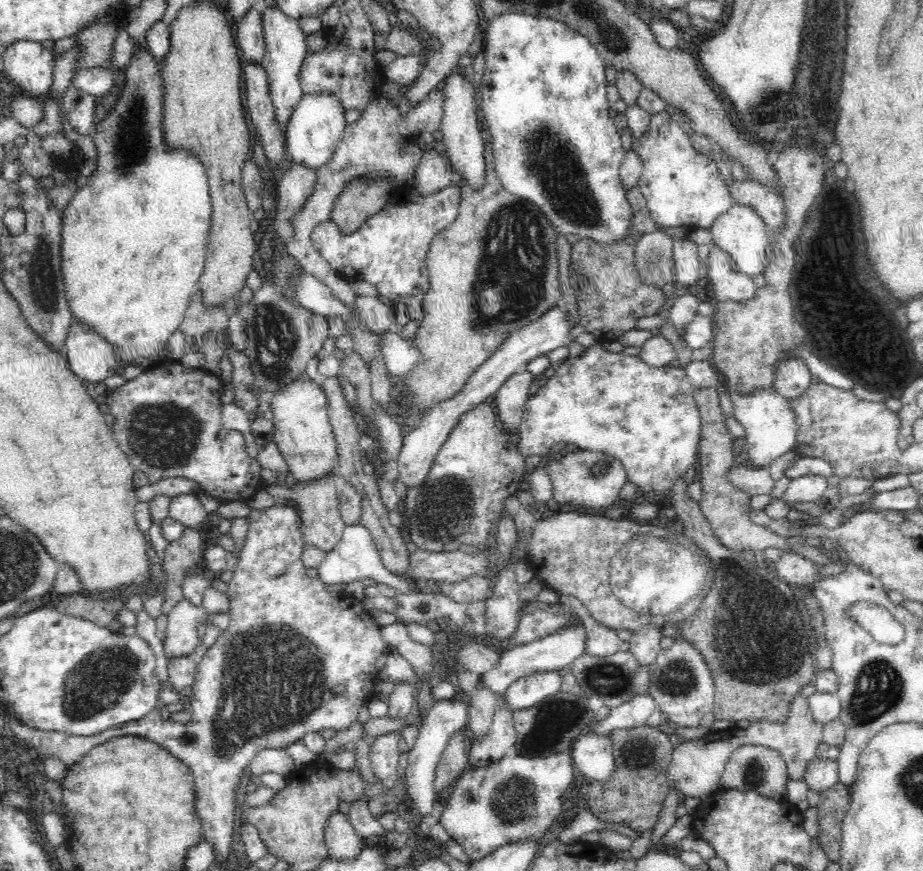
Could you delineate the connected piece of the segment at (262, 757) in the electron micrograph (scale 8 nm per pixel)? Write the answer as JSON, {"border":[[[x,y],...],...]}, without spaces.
{"border":[[[268,748],[262,750],[250,763],[247,768],[248,777],[259,779],[266,772],[276,772],[286,776],[297,769],[294,760],[287,755],[286,750],[278,748]]]}

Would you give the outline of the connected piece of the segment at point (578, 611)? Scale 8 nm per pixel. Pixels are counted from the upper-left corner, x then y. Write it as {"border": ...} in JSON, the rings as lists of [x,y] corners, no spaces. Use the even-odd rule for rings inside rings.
{"border":[[[559,596],[558,602],[569,607],[583,623],[586,631],[585,646],[587,648],[585,648],[585,651],[588,650],[591,656],[612,656],[612,654],[620,651],[619,631],[598,624],[578,598]]]}

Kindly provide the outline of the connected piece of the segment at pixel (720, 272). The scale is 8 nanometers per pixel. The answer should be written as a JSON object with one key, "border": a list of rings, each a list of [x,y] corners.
{"border":[[[711,242],[710,248],[711,252],[707,259],[708,279],[716,299],[744,302],[756,294],[753,280],[736,269],[732,257],[716,247],[714,242]]]}

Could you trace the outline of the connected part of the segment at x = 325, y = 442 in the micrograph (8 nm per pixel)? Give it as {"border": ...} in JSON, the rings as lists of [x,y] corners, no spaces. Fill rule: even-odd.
{"border":[[[309,374],[300,376],[292,382],[286,382],[276,390],[278,394],[272,398],[272,412],[274,415],[273,425],[275,428],[274,442],[287,462],[289,480],[295,482],[310,482],[326,476],[328,472],[338,473],[339,456],[338,441],[334,437],[332,425],[329,421],[329,401],[321,384],[309,378]]]}

